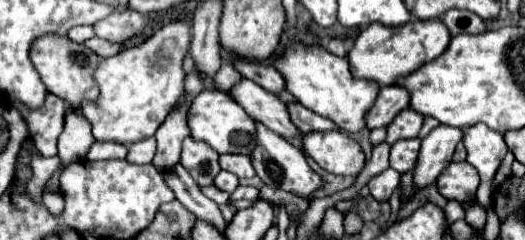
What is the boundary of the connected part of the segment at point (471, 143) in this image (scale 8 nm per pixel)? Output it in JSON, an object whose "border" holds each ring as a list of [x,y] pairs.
{"border":[[[478,123],[464,131],[462,143],[468,151],[466,161],[480,175],[480,187],[476,193],[476,201],[484,209],[490,209],[492,207],[492,179],[500,167],[500,161],[508,153],[504,137],[498,131],[492,131],[490,127]]]}

